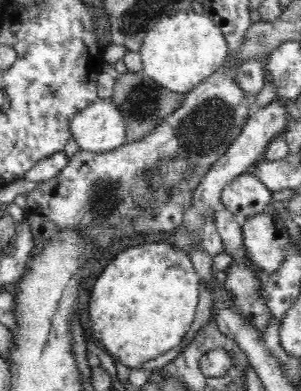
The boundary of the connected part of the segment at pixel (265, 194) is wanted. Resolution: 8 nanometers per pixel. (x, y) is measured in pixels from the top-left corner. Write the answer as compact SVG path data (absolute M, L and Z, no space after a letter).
M253 169L237 175L226 185L220 197L220 203L241 218L267 212L271 209L271 201L272 190L253 173Z

